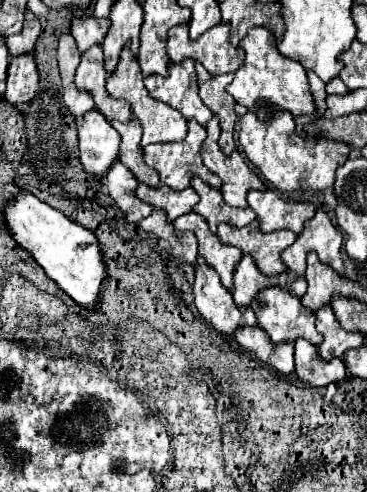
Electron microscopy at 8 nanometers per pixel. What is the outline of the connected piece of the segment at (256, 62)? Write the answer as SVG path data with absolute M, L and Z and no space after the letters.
M256 26L248 30L246 38L240 42L246 52L246 58L244 64L236 70L236 78L228 86L228 94L234 96L234 100L246 108L254 108L258 100L264 100L268 106L278 106L282 110L292 112L294 116L312 114L314 104L308 90L306 70L300 62L294 62L288 56L280 54L274 42L274 32L270 32L268 28Z

